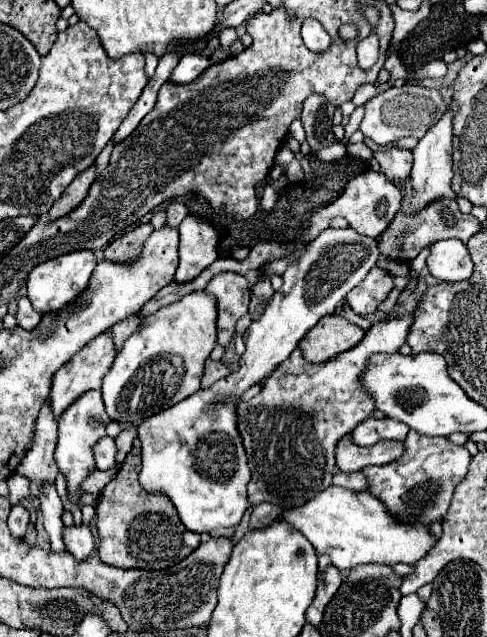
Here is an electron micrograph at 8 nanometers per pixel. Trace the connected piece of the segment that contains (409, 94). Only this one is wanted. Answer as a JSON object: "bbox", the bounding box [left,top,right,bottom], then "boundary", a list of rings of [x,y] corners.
{"bbox":[361,83,447,145],"boundary":[[[405,83],[403,87],[391,87],[365,103],[365,117],[361,121],[361,133],[373,139],[377,145],[393,145],[403,137],[421,139],[439,117],[447,111],[447,103],[439,89],[421,87],[417,83]]]}

